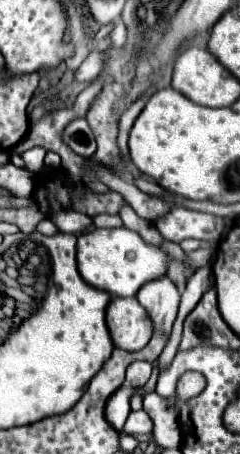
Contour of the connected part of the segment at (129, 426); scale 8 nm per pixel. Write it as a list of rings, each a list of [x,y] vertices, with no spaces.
[[[137,410],[137,412],[131,412],[125,426],[123,426],[123,432],[125,434],[149,434],[153,428],[153,422],[151,418],[147,416],[145,410]]]

